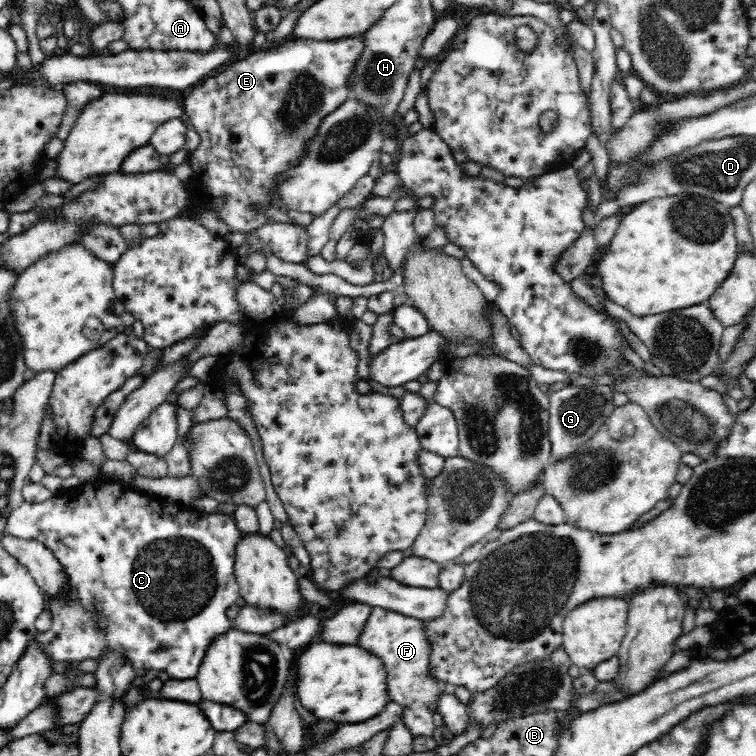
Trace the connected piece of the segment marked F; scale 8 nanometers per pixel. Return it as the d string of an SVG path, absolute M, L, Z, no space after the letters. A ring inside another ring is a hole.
M371 607L364 628L358 637L358 647L380 659L384 665L384 681L389 700L405 706L402 723L412 736L433 736L436 731L432 715L436 712L436 696L443 693L444 685L428 675L428 639L422 621L394 612Z

